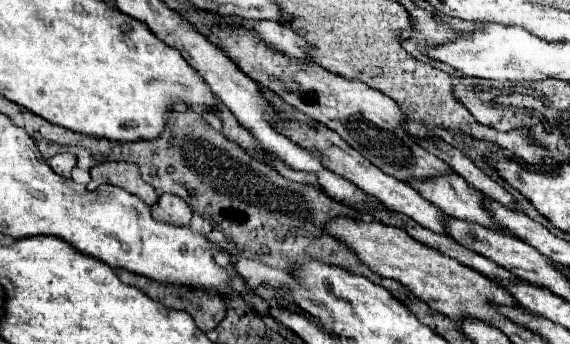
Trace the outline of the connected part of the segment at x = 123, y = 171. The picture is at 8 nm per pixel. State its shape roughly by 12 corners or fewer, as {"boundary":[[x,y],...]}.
{"boundary":[[103,162],[91,168],[87,190],[101,184],[119,186],[145,204],[155,204],[137,164]]}

